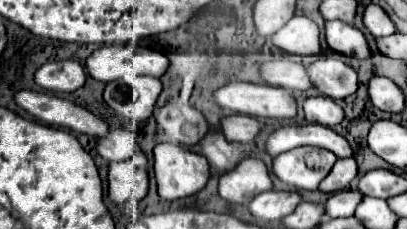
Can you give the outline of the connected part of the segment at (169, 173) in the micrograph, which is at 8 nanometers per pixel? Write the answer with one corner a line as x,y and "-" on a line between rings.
156,144
154,176
158,196
162,200
176,200
200,192
210,178
210,166
202,154
176,144

